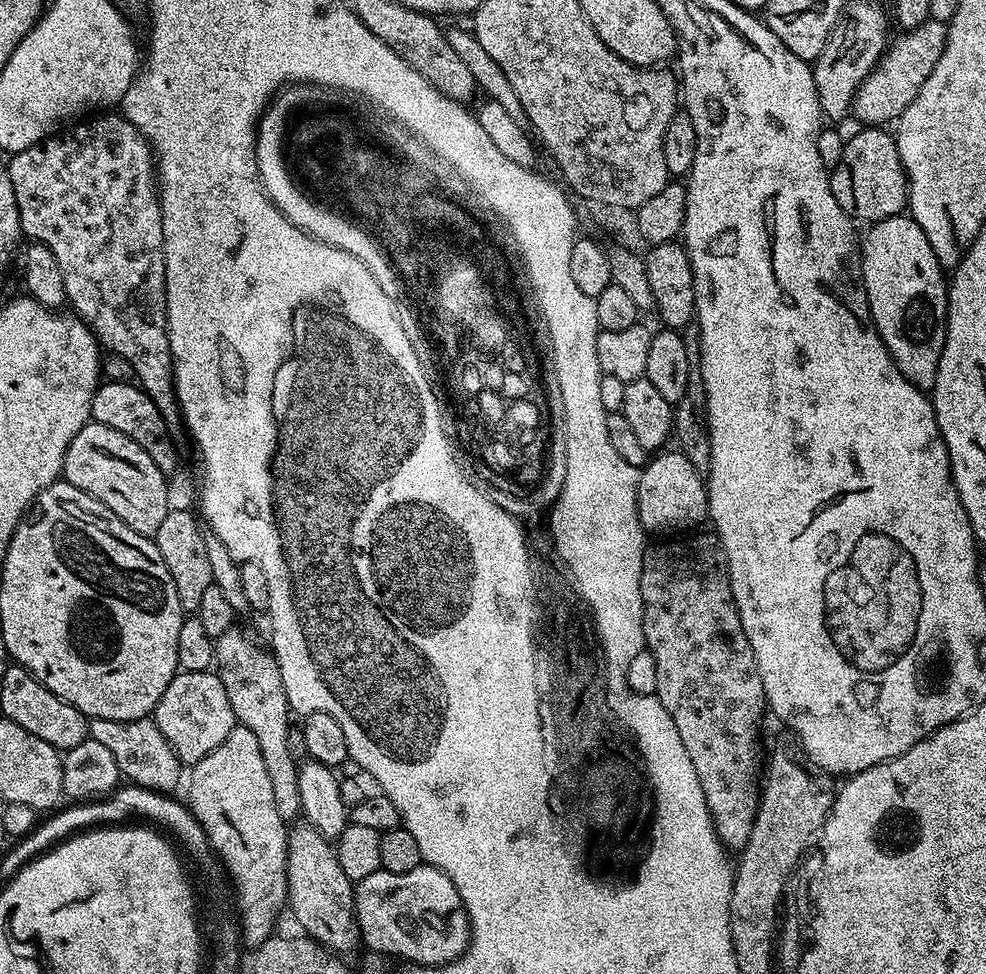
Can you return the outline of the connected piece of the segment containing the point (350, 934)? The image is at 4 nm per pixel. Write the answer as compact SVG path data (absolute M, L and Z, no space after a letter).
M301 823L301 828L292 828L288 834L288 899L287 907L292 908L292 916L301 924L303 931L313 940L324 944L337 954L348 954L355 944L361 943L360 929L356 923L356 897L354 882L346 878L342 866L338 866L336 849L330 843L329 837L324 836L311 824Z

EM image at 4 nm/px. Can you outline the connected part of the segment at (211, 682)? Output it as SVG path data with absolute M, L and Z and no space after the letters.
M215 671L181 672L162 690L162 698L158 698L154 719L158 730L162 730L162 738L170 742L174 754L181 765L197 764L210 750L222 746L230 730L238 723L234 710L230 706L230 698L226 698L226 686L222 686L219 675Z

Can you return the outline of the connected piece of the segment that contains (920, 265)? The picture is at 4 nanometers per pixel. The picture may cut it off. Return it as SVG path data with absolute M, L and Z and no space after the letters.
M901 214L875 221L868 233L862 236L860 274L864 277L864 289L870 306L870 314L888 353L894 358L898 370L915 388L930 390L938 370L938 358L942 358L942 346L948 325L948 286L945 269L938 262L934 250L922 234L922 226L911 215Z

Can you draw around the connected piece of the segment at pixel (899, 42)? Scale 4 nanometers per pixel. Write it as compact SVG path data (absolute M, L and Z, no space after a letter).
M929 18L917 28L910 28L899 33L901 36L887 45L886 51L876 63L875 68L862 82L852 99L851 115L857 116L864 126L884 126L895 121L914 102L918 90L922 90L922 82L930 78L930 70L934 70L934 62L942 54L948 37L948 25Z

